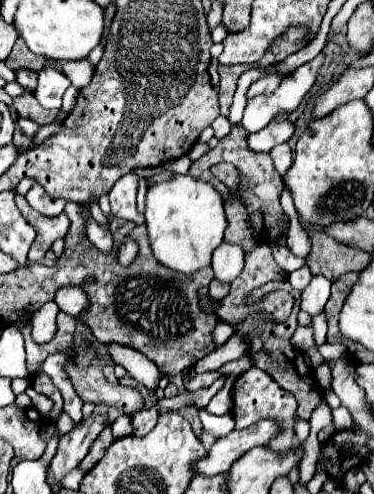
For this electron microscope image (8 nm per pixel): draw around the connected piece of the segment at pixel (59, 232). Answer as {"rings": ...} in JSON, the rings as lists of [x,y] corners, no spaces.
{"rings":[[[16,195],[16,205],[18,205],[20,213],[24,215],[24,219],[36,229],[36,239],[30,247],[28,259],[30,261],[42,261],[44,253],[52,247],[52,243],[56,239],[66,237],[68,227],[70,227],[70,219],[66,217],[66,213],[62,213],[60,217],[44,217],[44,215],[32,211],[22,195]]]}

